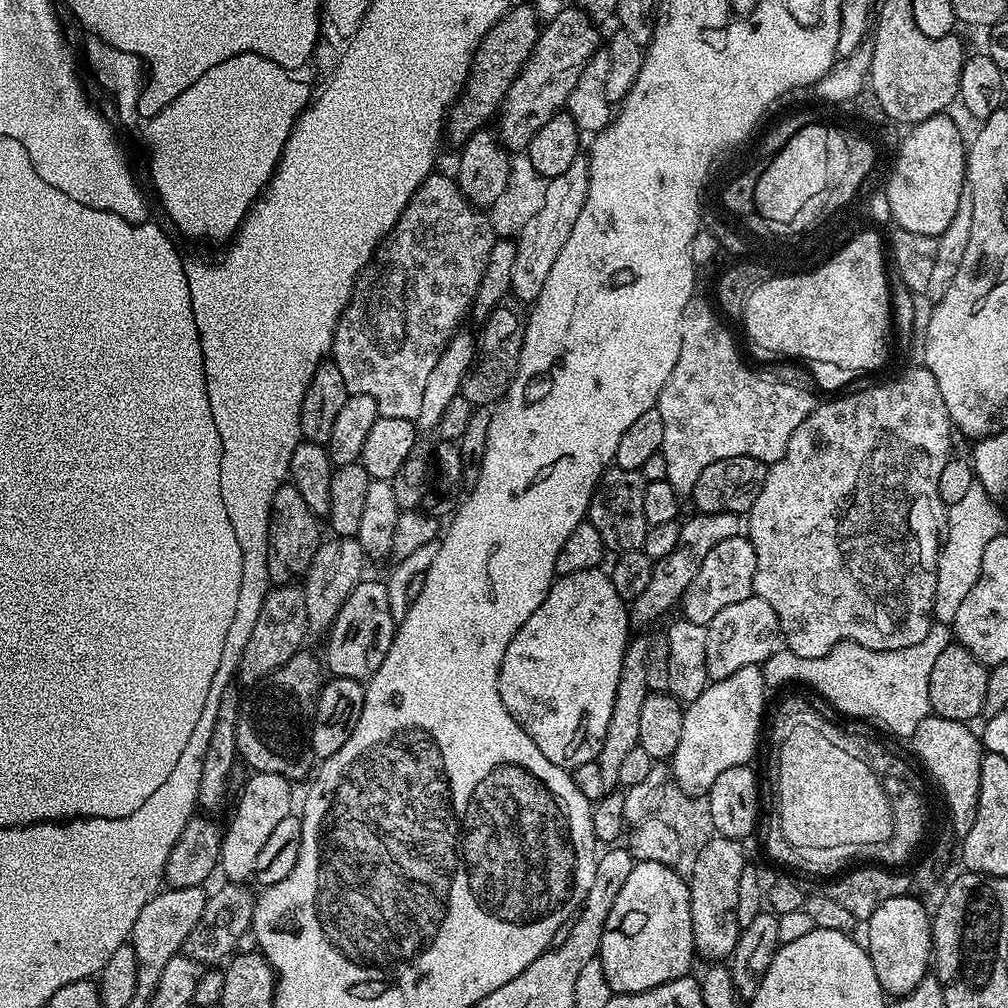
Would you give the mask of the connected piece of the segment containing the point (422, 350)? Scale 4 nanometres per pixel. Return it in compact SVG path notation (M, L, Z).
M378 262L362 266L357 289L344 308L332 339L331 359L342 372L349 393L374 398L380 416L415 422L420 416L426 382L464 316L469 315L484 272L480 268L383 268Z

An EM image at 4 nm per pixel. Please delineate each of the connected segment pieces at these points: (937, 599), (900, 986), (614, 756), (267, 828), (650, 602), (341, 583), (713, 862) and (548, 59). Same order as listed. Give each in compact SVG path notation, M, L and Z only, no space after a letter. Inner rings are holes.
M973 486L959 502L947 505L948 527L942 537L936 567L936 589L932 607L935 623L951 625L954 614L958 614L958 606L962 606L962 598L966 598L974 582L978 582L982 550L990 546L990 542L999 532L1005 531L1004 516L996 504L999 503L988 495L985 488Z
M909 894L882 902L873 916L866 921L868 957L878 974L882 990L892 998L910 994L922 978L929 975L932 947L932 916L924 909L924 900Z
M644 634L633 635L622 658L622 674L618 674L618 694L614 694L614 710L610 714L606 738L602 738L602 750L598 757L602 782L608 790L615 789L620 784L618 769L622 767L622 758L626 758L626 754L630 754L630 750L637 748L640 743L638 725L642 714L642 702L646 702L649 693L646 686L646 654L649 643L649 637L644 637Z
M252 772L240 792L240 801L232 812L232 821L223 829L220 841L219 871L224 871L223 879L228 882L248 882L256 875L258 854L266 846L266 838L282 822L282 818L293 815L293 785L282 774L269 772Z
M692 514L680 525L678 534L678 547L666 558L655 561L650 574L650 582L642 594L638 594L636 600L631 601L628 609L628 622L633 629L644 630L647 624L655 622L659 616L664 615L676 604L679 605L684 599L684 592L694 582L694 574L702 570L702 562L706 562L706 554L718 546L718 542L726 542L726 538L734 538L741 535L742 520L737 514Z
M341 536L325 539L320 549L314 554L314 562L308 567L302 580L302 587L306 594L306 618L308 619L309 633L327 633L338 618L343 603L351 592L365 579L364 563L366 557L362 546L356 538Z
M716 834L706 842L701 852L690 865L692 876L687 877L690 894L690 918L694 930L696 952L704 955L708 962L724 962L731 957L740 937L740 926L735 913L738 899L738 880L746 865L745 845Z
M565 6L557 16L551 17L541 27L540 37L530 58L522 66L518 78L514 78L498 112L498 121L500 120L498 139L509 153L523 153L534 138L534 134L538 134L538 130L542 130L542 126L546 126L546 122L550 122L550 118L554 118L556 113L567 105L570 90L578 86L578 78L582 78L582 70L586 70L586 62L590 62L592 55L601 47L600 32L595 27L599 28L592 17L584 9L575 6Z

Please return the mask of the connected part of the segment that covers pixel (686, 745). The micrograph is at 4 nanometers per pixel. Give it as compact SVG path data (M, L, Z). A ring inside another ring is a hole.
M759 664L742 666L728 678L709 683L684 708L682 738L670 761L674 783L686 794L707 797L714 778L735 764L748 764L760 740L760 719L764 716L764 669Z

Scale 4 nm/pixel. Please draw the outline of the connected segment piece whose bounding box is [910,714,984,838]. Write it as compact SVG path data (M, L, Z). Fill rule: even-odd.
M930 714L922 722L918 722L918 730L910 737L910 744L916 751L924 768L940 783L944 791L944 800L948 803L948 812L952 815L951 831L963 838L974 826L974 818L978 810L978 794L980 793L980 771L982 770L982 740L971 732L969 725L963 720L951 720Z

